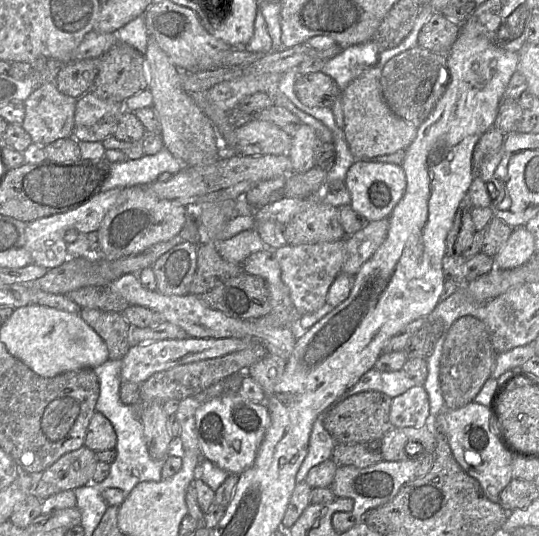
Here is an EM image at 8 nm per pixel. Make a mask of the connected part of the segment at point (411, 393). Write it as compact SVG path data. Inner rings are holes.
M415 386L392 398L390 422L393 428L420 428L431 419L430 403L423 386Z

